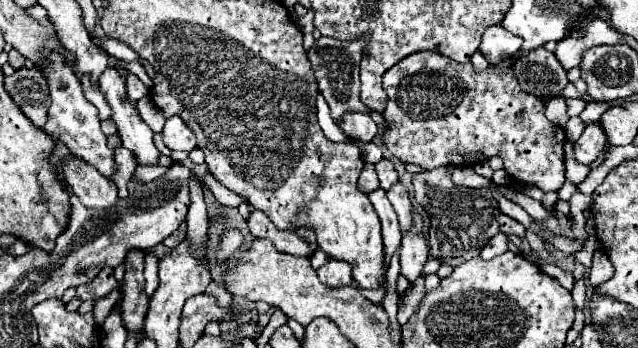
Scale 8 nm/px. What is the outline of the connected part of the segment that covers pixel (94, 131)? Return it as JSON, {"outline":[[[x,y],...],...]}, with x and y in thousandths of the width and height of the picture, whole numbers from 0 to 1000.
{"outline":[[[82,149],[78,161],[78,184],[75,190],[63,190],[66,213],[75,224],[78,241],[78,282],[82,282],[82,305],[75,322],[75,351],[69,362],[69,374],[88,402],[97,408],[100,420],[107,420],[107,431],[122,448],[132,454],[138,471],[150,477],[157,489],[157,500],[176,511],[179,489],[182,489],[182,466],[179,466],[179,437],[169,425],[166,414],[166,385],[160,385],[157,368],[157,345],[154,345],[154,316],[147,299],[141,299],[132,282],[129,264],[129,241],[122,230],[122,218],[116,213],[113,195],[100,190],[100,167],[91,149]]]}

